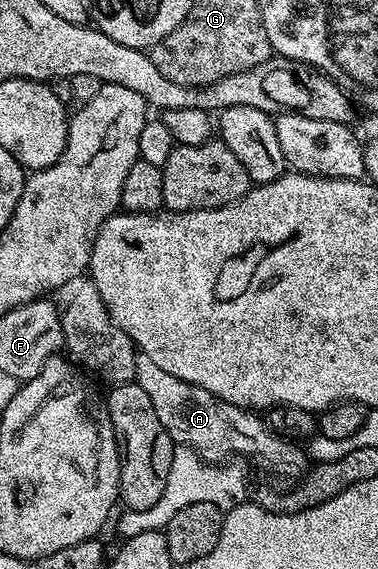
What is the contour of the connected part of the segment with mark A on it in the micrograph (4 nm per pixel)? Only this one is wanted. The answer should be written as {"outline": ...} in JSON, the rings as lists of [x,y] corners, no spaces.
{"outline":[[[138,353],[135,357],[135,373],[134,379],[140,385],[140,389],[144,389],[144,393],[148,393],[148,398],[152,401],[152,409],[156,409],[156,417],[160,417],[160,425],[164,425],[164,429],[168,429],[168,433],[174,439],[175,444],[181,445],[183,447],[191,447],[196,454],[201,455],[203,459],[207,461],[217,460],[219,457],[218,451],[222,455],[222,457],[243,457],[249,459],[248,457],[256,457],[262,463],[262,467],[264,470],[268,471],[272,475],[276,475],[278,477],[286,477],[288,479],[294,479],[290,481],[299,480],[307,470],[308,467],[308,457],[305,452],[300,447],[296,447],[297,445],[293,440],[289,438],[285,438],[273,432],[267,425],[267,422],[260,416],[260,418],[256,417],[255,412],[245,411],[243,408],[237,407],[236,405],[232,405],[231,403],[226,403],[223,399],[217,399],[212,393],[208,393],[204,389],[200,389],[196,385],[192,385],[188,381],[180,381],[180,377],[172,377],[172,373],[164,373],[164,369],[160,369],[160,365],[155,365],[152,361],[152,357],[148,357],[147,355]]]}

